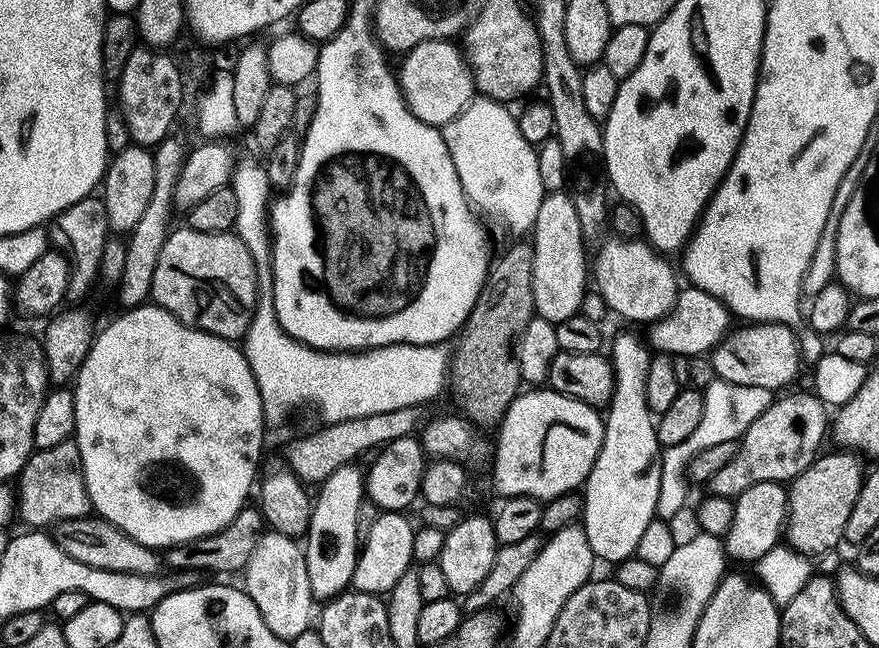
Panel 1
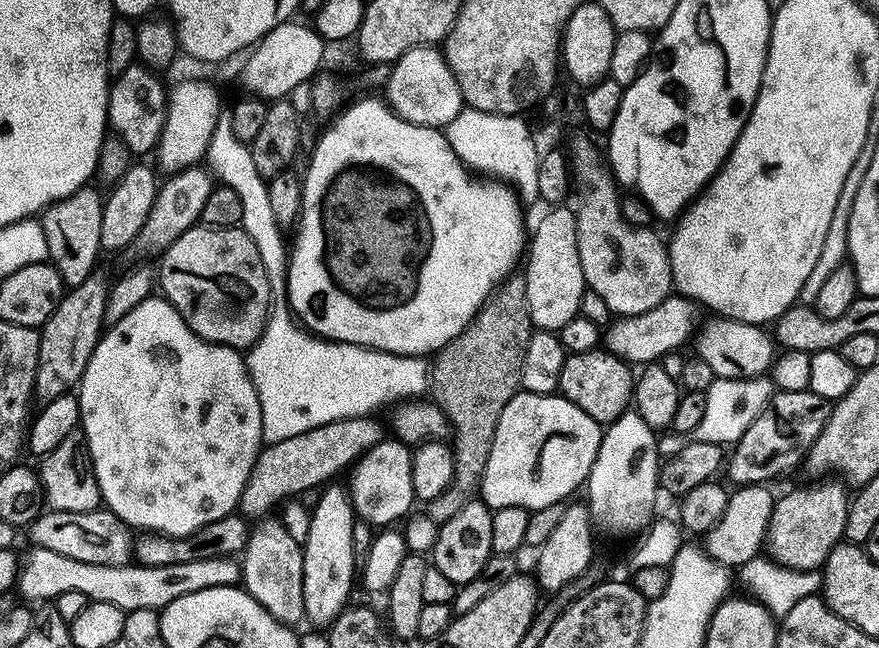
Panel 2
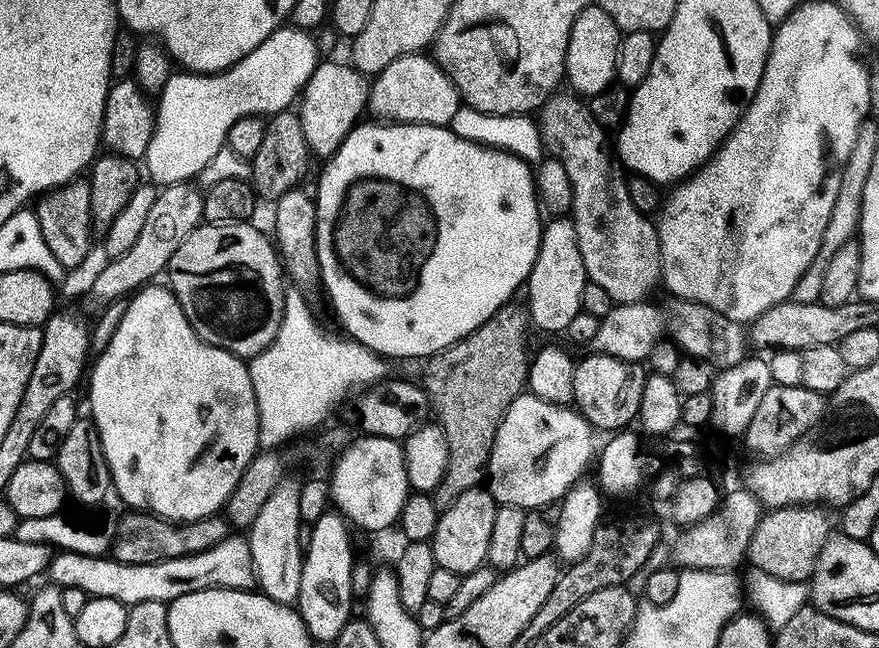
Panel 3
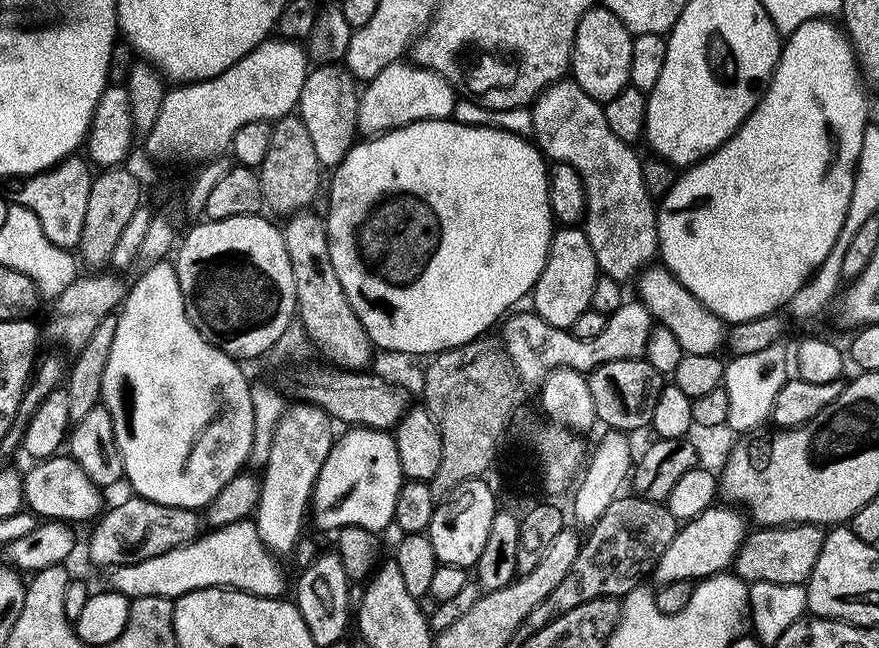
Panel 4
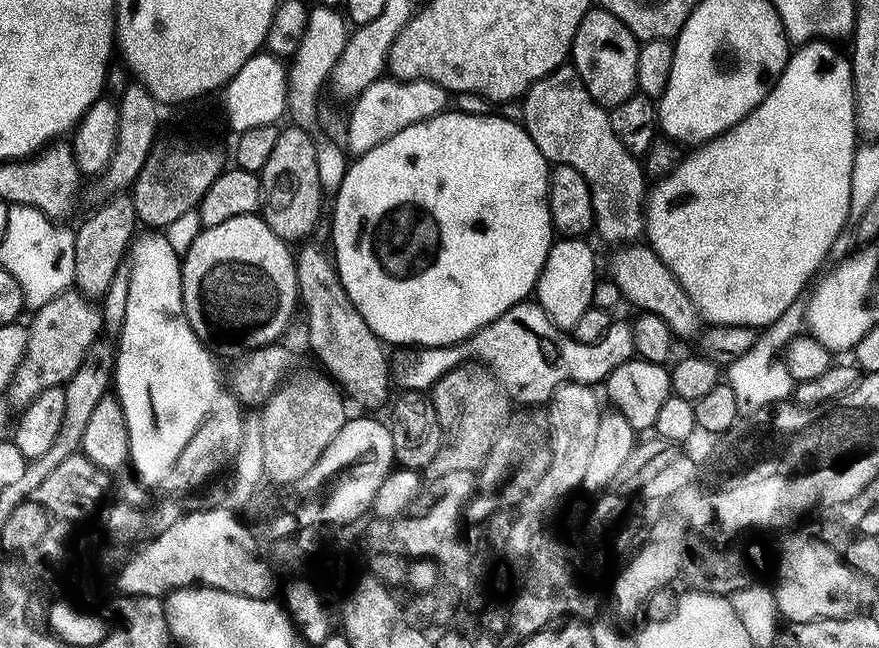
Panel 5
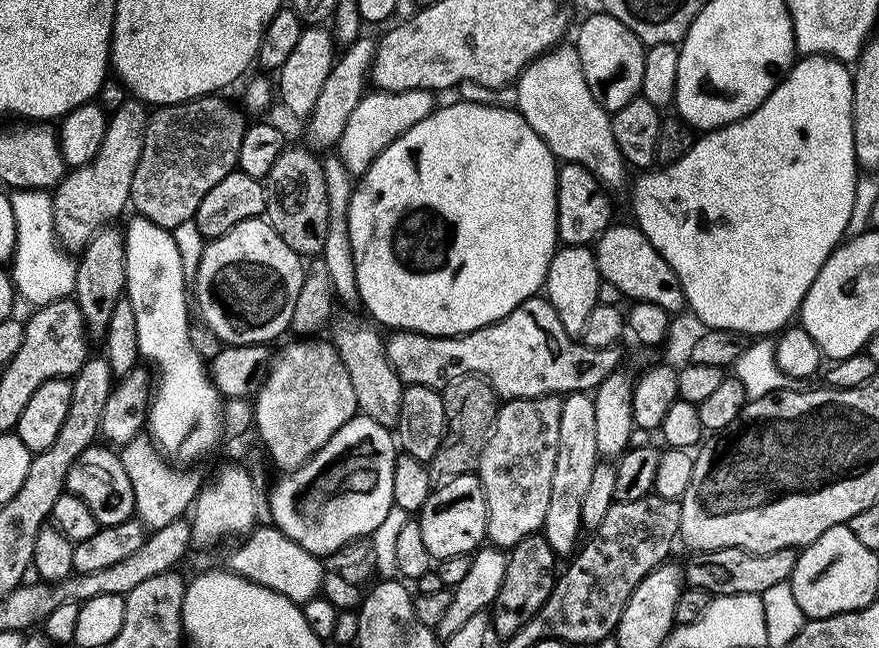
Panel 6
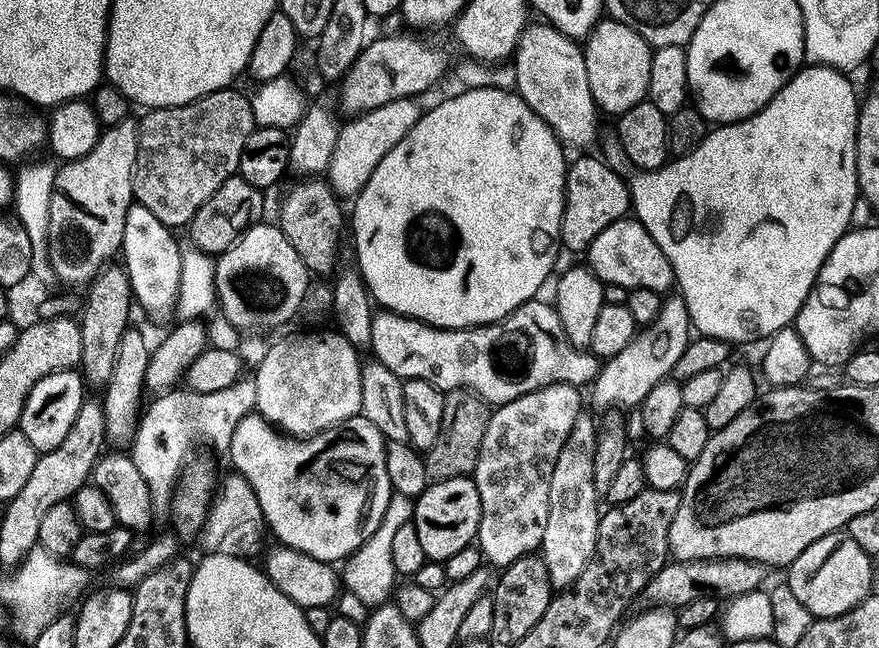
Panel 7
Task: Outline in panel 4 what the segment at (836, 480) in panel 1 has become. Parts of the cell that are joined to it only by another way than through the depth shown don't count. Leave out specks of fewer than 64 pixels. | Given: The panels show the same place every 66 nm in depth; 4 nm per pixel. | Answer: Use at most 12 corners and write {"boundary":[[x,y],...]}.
{"boundary":[[818,524],[749,531],[731,571],[745,584],[807,585]]}

